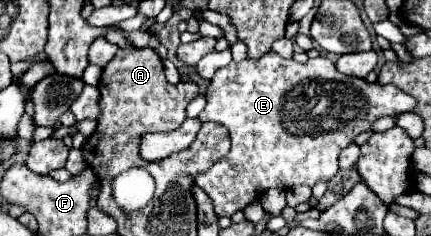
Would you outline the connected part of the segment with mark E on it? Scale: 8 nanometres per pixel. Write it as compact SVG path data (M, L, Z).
M269 51L267 55L263 55L263 57L257 59L257 61L253 61L253 59L243 59L243 61L239 61L239 63L231 61L225 69L219 69L219 71L213 75L213 79L209 81L209 87L207 87L207 91L205 91L205 99L207 99L207 105L205 105L205 109L199 113L197 119L199 119L201 123L205 123L205 121L215 121L215 123L225 125L227 131L229 131L229 137L231 137L231 151L227 153L227 157L223 157L223 159L221 159L219 163L215 163L209 171L199 173L199 175L193 179L193 183L195 183L197 187L201 187L201 189L209 195L209 199L213 201L213 207L215 207L217 217L233 217L237 211L243 211L245 205L249 205L251 201L259 199L259 195L261 195L263 191L271 189L271 187L277 187L277 189L291 189L291 187L295 187L295 185L309 185L309 187L313 187L319 179L329 181L329 179L339 171L339 165L337 165L339 151L341 151L343 147L347 147L349 143L353 143L353 139L355 139L359 133L369 131L369 127L371 127L371 123L373 123L375 119L379 119L379 117L383 117L383 115L397 117L399 113L413 111L413 107L415 107L415 99L413 99L411 95L403 93L401 89L397 89L397 87L393 87L393 85L381 87L379 83L367 85L363 79L347 77L347 75L339 73L339 71L335 69L335 63L333 63L331 59L327 59L327 57L317 57L317 59L309 59L307 63L297 63L297 61L293 61L293 59L277 57L277 53L273 53L273 51Z

